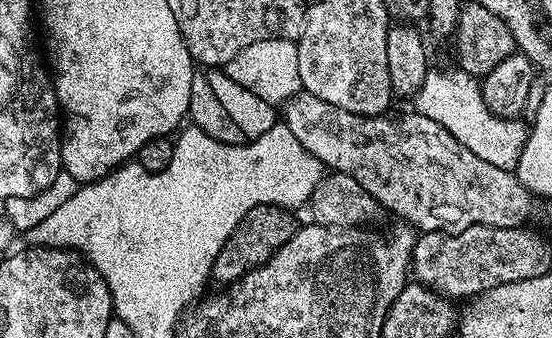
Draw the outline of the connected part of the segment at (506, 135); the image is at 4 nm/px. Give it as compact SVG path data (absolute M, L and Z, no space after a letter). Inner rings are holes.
M457 69L427 70L424 85L414 94L412 103L417 114L436 121L436 125L444 125L460 145L472 149L472 153L488 161L488 165L496 165L496 169L505 171L515 170L528 138L527 124L522 124L521 118L505 119L484 107L482 88L475 76ZM466 107L476 107L478 111L466 111Z

